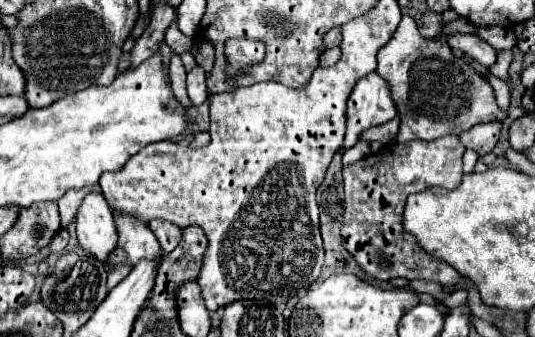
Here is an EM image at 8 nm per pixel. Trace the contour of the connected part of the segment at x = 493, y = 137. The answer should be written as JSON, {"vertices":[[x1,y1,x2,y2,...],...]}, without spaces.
{"vertices":[[495,121,495,123,475,125,475,127,471,127,469,131,465,131,465,133,459,135,461,143,463,143,467,149,473,149,473,151,479,155,479,161,477,161,473,173,483,173,483,171,487,169,487,165,481,161,481,157,487,155,487,153,495,147,495,143,497,143,497,139,499,139,499,129,501,129,501,123]]}

